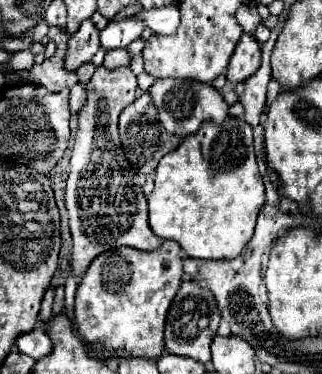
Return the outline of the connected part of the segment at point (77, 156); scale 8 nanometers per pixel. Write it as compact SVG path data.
M97 67L85 89L87 103L79 113L79 127L65 181L65 205L73 237L71 271L75 277L81 277L91 261L109 249L135 247L153 251L161 245L149 229L147 199L143 189L135 185L137 171L125 159L117 133L119 113L135 101L137 77L129 67L117 67L113 71Z

